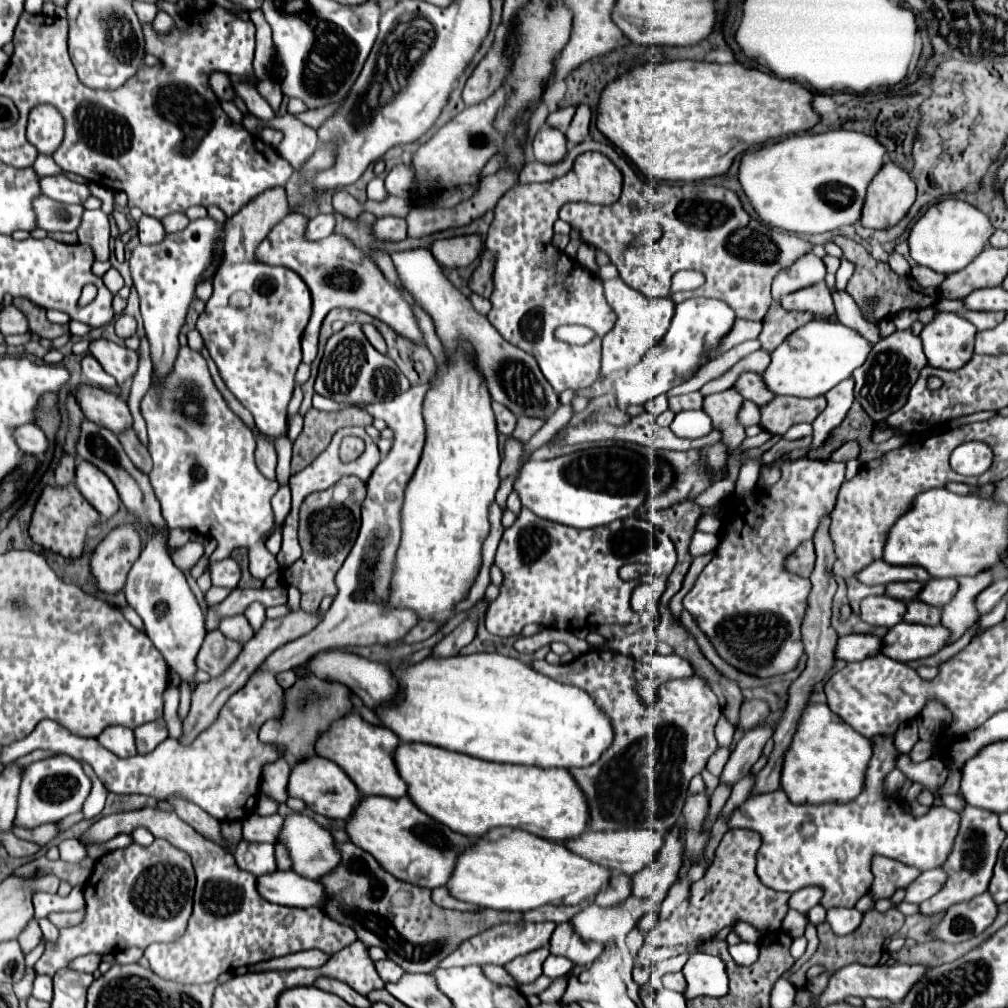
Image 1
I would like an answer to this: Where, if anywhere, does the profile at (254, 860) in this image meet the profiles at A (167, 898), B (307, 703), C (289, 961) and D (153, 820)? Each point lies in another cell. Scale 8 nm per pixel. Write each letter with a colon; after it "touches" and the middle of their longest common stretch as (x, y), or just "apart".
A: apart
B: apart
C: apart
D: touches (240, 867)

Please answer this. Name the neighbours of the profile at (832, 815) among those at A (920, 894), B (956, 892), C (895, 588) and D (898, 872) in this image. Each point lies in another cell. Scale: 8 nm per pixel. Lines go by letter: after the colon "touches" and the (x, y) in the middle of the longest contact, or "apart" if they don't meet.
A: touches (931, 868)
B: touches (955, 839)
C: apart
D: touches (891, 859)

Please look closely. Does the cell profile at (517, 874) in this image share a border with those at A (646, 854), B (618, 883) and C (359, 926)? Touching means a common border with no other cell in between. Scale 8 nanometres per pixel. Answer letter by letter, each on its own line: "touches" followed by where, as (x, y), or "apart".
A: touches (587, 859)
B: touches (605, 886)
C: touches (502, 910)

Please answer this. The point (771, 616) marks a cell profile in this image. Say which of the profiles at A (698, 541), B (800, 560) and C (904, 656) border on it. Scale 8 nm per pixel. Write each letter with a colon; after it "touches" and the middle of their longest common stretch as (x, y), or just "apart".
A: touches (718, 542)
B: touches (789, 554)
C: apart

